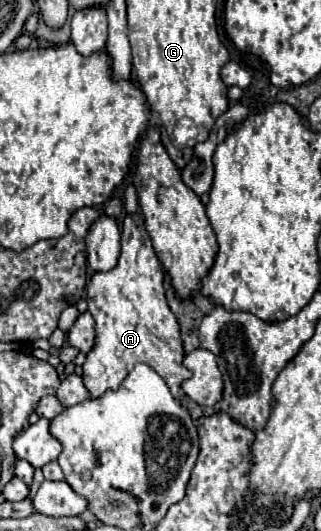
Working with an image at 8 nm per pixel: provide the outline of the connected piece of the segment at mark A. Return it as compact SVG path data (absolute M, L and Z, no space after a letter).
M125 214L117 266L107 272L95 272L87 284L89 312L97 322L95 344L83 364L83 382L91 398L101 396L105 390L119 388L127 376L127 364L135 366L139 362L153 366L167 382L171 394L181 398L181 382L189 378L191 372L183 366L185 352L179 322L167 306L163 278L165 272L145 230L143 214Z

